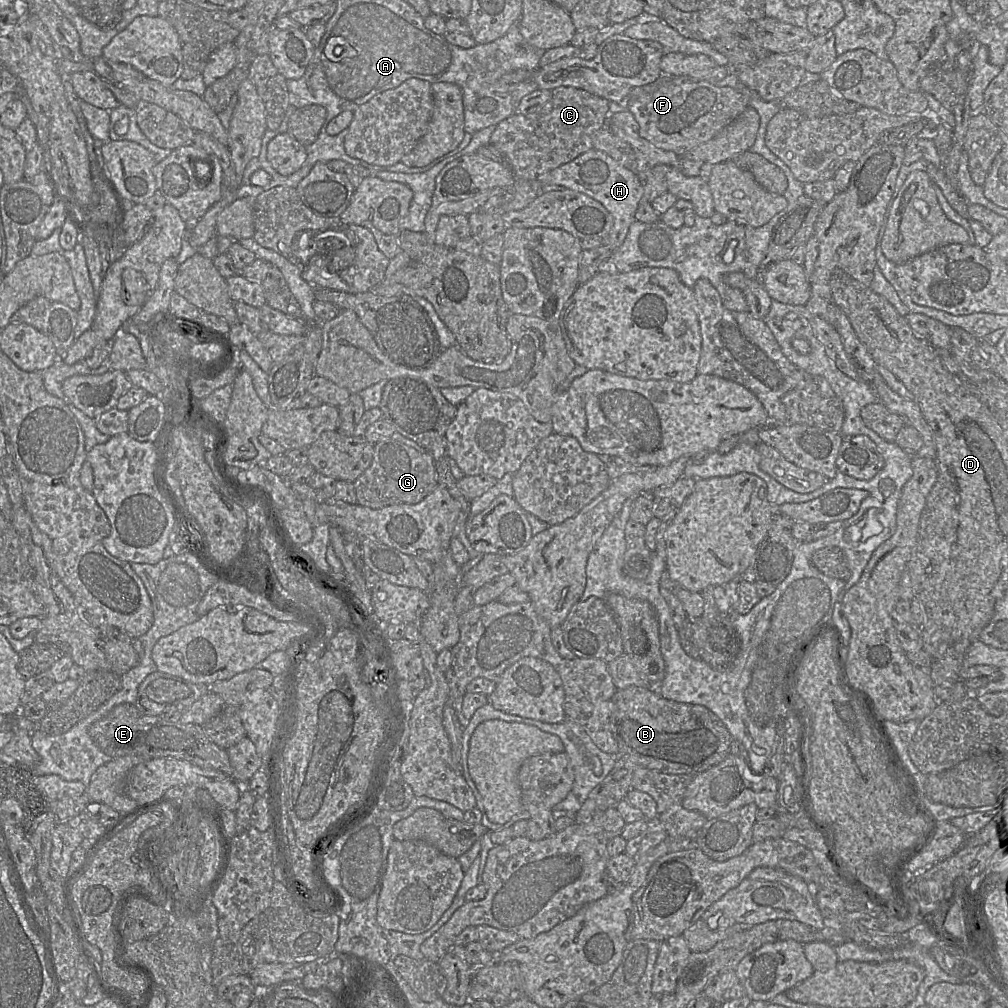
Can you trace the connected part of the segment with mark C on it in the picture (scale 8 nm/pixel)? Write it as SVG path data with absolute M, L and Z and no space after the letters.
M561 86L551 90L549 100L540 110L529 113L514 113L499 122L490 136L490 145L502 156L503 162L517 179L537 180L541 175L572 161L593 148L593 134L607 126L609 101L583 89Z

